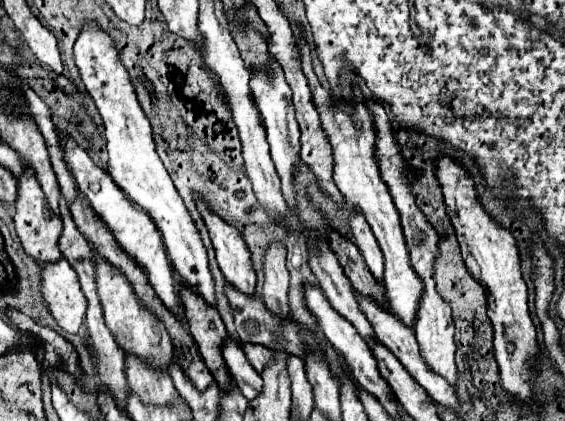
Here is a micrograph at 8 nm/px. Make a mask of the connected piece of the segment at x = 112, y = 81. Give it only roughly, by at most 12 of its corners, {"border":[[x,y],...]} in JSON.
{"border":[[112,38],[74,62],[104,120],[108,174],[162,232],[186,288],[216,306],[196,222],[154,150]]}

